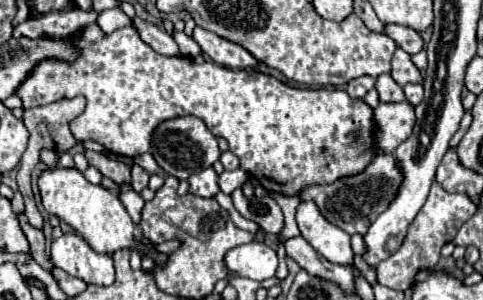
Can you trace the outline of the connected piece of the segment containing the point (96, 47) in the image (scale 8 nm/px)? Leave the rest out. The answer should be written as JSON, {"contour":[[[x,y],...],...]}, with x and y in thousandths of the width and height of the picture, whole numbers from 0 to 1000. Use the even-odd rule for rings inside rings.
{"contour":[[[184,80],[164,107],[159,153],[168,160],[168,193],[151,213],[130,200],[93,200],[85,207],[64,253],[43,280],[35,320],[48,333],[48,360],[93,353],[130,327],[176,320],[176,373],[147,407],[147,440],[159,467],[197,467],[213,480],[226,507],[280,527],[308,500],[313,447],[329,407],[400,380],[416,393],[429,427],[449,453],[474,473],[474,500],[495,527],[499,560],[516,573],[536,613],[557,640],[619,653],[631,620],[681,613],[698,593],[743,580],[789,513],[781,500],[772,447],[781,420],[772,407],[772,360],[756,333],[731,333],[714,300],[677,300],[677,293],[607,293],[557,247],[478,233],[453,213],[433,213],[424,200],[391,193],[350,193],[325,180],[308,147],[300,147],[284,100],[263,87],[246,93],[234,113],[217,120],[201,80]]]}

